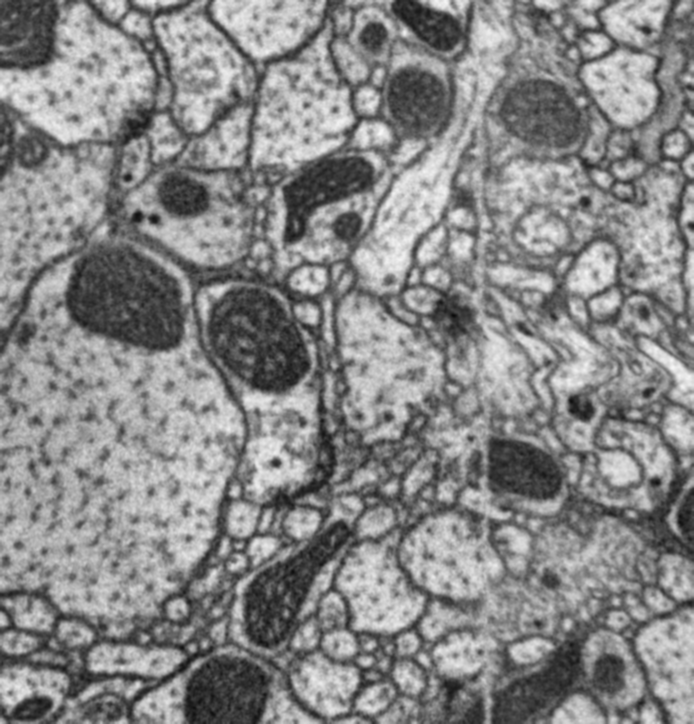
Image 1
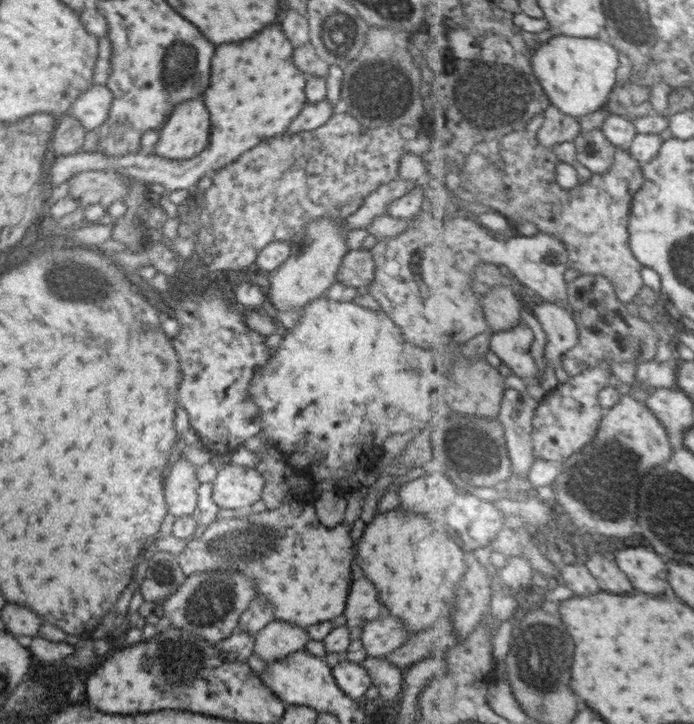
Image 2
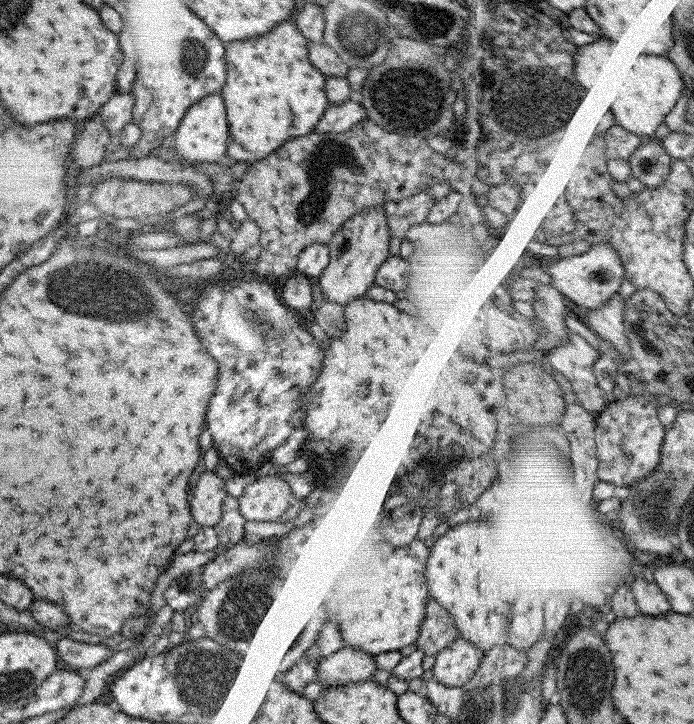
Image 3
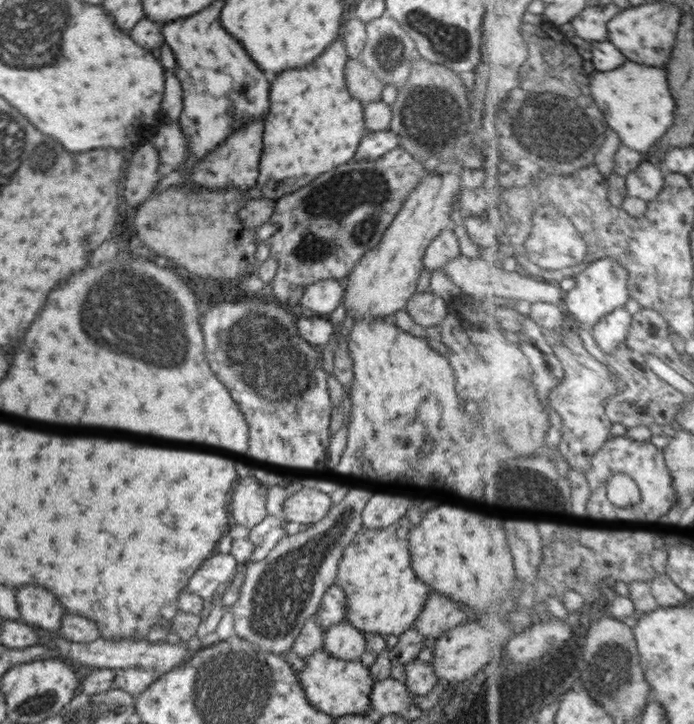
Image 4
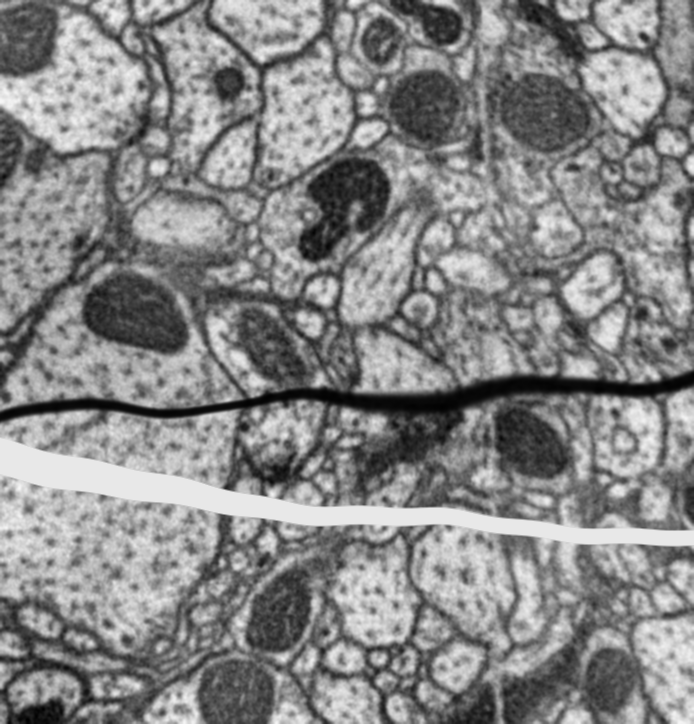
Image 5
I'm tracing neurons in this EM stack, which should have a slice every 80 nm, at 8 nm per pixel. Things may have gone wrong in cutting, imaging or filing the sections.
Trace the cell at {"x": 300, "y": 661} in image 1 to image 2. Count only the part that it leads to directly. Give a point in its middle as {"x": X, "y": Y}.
{"x": 300, "y": 680}

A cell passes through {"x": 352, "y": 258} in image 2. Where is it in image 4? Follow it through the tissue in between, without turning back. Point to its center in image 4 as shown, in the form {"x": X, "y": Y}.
{"x": 424, "y": 309}

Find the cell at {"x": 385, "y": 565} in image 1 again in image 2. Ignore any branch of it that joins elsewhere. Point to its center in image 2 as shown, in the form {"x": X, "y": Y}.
{"x": 304, "y": 571}

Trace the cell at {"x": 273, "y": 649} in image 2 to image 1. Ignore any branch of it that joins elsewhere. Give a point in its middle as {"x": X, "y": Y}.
{"x": 338, "y": 644}

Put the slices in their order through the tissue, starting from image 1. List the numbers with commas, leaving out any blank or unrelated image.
1, 4, 5, 3, 2

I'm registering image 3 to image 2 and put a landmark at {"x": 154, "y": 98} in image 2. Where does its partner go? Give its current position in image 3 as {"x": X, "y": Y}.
{"x": 170, "y": 101}

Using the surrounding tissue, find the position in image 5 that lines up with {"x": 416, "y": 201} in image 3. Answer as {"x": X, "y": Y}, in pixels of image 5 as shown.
{"x": 437, "y": 224}

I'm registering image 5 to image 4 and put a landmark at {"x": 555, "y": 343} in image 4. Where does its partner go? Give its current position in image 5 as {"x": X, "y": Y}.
{"x": 555, "y": 338}

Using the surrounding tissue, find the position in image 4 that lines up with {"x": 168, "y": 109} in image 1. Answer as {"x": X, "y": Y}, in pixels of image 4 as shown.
{"x": 180, "y": 114}

